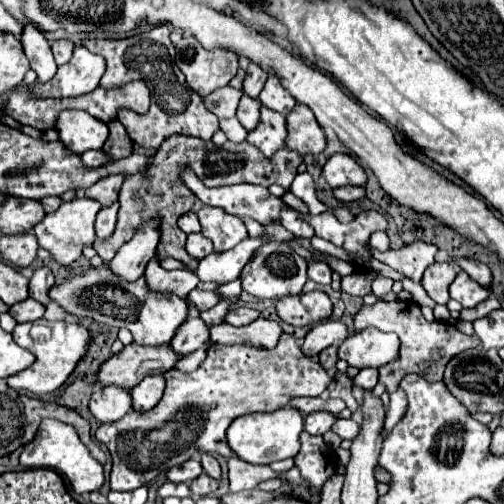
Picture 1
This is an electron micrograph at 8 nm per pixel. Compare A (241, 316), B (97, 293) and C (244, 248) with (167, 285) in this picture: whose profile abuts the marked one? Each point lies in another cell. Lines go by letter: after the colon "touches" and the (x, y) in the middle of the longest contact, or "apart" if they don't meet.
A: apart
B: touches (160, 293)
C: touches (196, 275)

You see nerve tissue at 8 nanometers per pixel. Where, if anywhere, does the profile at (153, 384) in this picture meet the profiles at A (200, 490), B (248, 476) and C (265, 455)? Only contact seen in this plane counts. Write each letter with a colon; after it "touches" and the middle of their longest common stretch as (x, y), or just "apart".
A: apart
B: apart
C: apart

